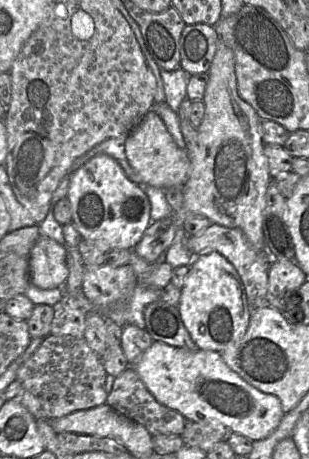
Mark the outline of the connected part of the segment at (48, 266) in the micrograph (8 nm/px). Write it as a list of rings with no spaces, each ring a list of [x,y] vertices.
[[[39,236],[30,252],[30,283],[40,289],[63,287],[69,276],[67,248],[47,236]]]

